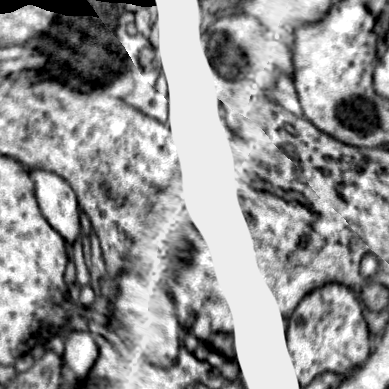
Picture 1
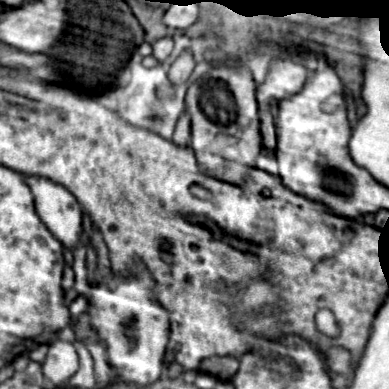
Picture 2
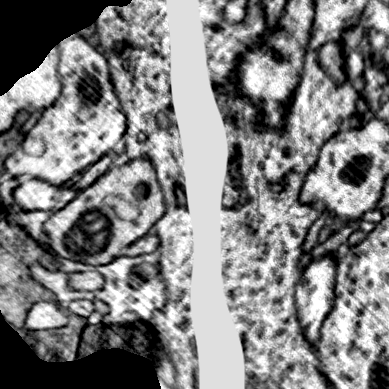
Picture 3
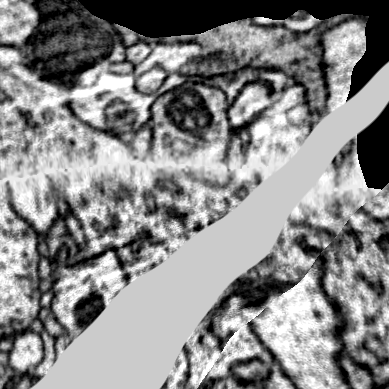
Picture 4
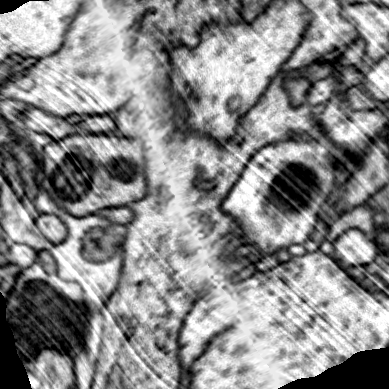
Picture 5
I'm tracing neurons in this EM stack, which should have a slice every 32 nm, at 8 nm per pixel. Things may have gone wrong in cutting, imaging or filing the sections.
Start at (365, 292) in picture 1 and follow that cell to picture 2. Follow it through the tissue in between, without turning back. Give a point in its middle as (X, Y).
(339, 359)

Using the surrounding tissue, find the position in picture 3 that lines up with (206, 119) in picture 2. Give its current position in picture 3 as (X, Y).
(111, 236)

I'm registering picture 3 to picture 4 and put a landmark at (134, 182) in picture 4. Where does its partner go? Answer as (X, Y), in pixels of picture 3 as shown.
(237, 225)

